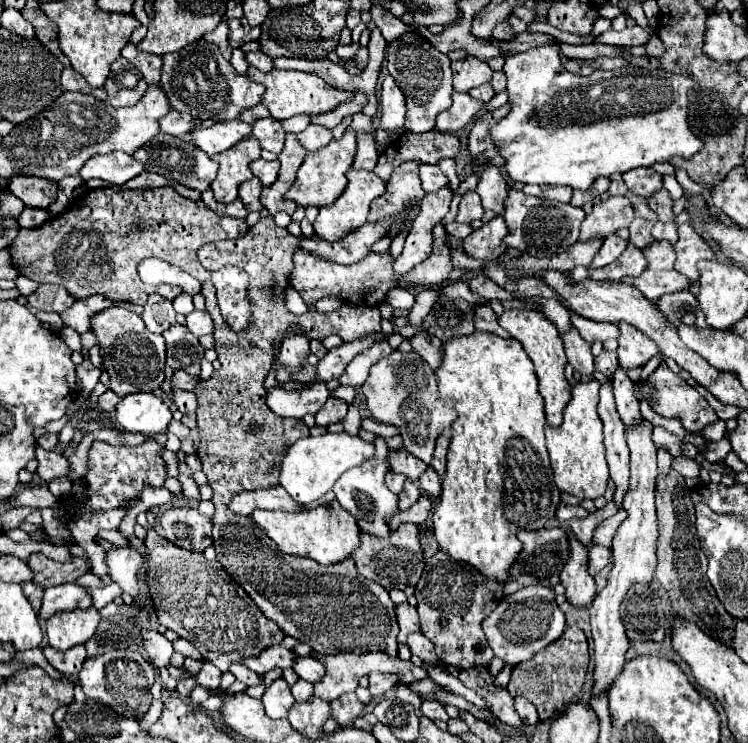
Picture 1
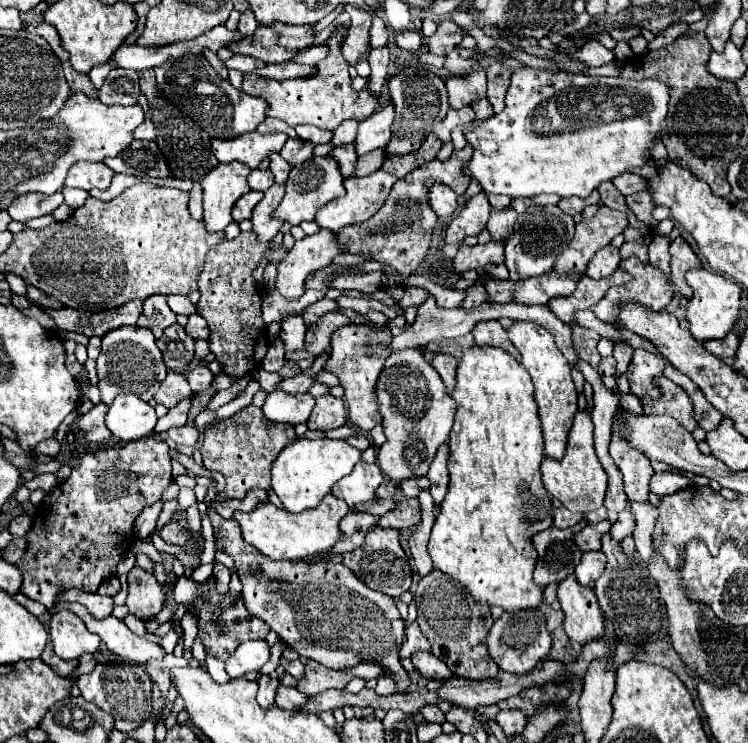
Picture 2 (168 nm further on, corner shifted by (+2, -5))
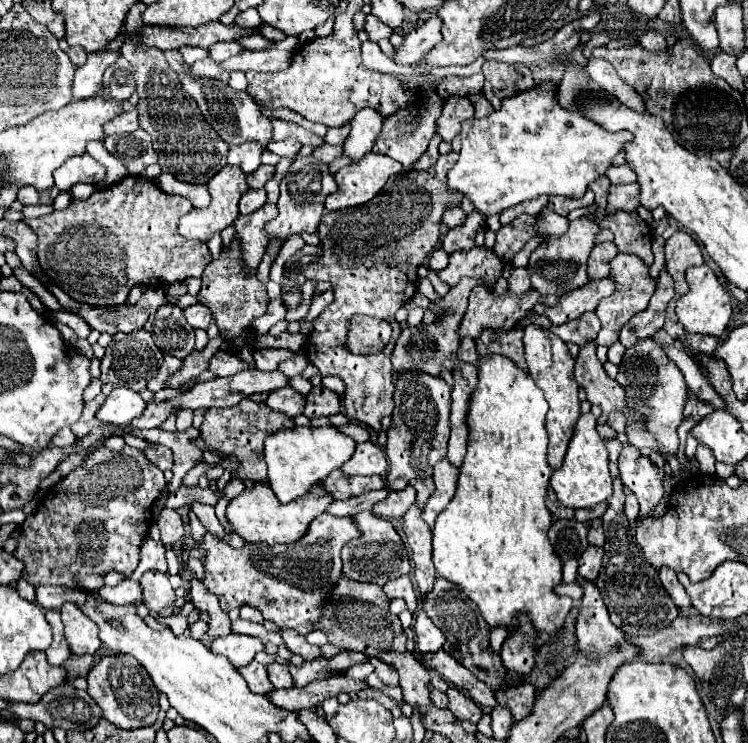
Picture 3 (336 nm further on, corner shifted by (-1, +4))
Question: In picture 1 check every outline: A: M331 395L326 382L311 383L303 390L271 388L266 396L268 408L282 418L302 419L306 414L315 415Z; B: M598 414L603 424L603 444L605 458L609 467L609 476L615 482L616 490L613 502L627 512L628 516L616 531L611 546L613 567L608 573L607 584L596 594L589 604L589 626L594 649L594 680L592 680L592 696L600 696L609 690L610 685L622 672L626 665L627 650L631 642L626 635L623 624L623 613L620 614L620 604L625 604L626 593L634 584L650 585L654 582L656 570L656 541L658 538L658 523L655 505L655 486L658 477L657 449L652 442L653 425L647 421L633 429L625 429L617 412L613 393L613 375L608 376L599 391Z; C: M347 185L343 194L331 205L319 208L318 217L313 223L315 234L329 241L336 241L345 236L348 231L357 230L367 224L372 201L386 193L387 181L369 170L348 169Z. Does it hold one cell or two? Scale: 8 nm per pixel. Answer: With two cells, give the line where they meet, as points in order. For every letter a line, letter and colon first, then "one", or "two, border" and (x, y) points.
A: one
B: two, border (625, 429), (625, 440), (628, 449), (628, 487), (620, 502), (621, 506)
C: one

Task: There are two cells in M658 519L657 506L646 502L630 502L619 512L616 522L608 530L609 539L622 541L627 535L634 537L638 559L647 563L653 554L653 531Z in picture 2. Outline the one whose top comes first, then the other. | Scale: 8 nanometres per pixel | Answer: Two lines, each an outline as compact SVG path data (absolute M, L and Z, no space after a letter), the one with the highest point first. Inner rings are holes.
M651 500L643 503L630 502L627 506L631 508L635 518L635 528L631 536L636 543L638 559L647 563L655 550L652 534L658 519L657 506L652 504Z
M626 508L619 512L616 522L608 530L609 539L612 541L622 541L627 535L632 535L635 528L635 518L631 508Z

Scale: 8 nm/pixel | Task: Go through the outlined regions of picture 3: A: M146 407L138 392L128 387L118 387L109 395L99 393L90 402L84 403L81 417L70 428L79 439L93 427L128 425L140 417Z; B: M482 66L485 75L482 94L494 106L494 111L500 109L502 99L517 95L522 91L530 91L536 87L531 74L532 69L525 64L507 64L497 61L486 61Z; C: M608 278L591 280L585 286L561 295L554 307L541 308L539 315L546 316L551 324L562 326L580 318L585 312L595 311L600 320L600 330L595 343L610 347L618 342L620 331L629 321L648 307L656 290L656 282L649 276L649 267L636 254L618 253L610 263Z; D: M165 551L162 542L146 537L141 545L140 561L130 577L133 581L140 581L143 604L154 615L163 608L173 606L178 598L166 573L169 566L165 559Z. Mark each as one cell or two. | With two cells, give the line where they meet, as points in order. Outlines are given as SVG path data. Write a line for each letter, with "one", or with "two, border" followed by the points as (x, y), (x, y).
A: two, border (106, 395), (94, 415), (100, 421), (107, 424)
B: one
C: two, border (608, 276), (613, 282), (614, 289), (596, 306), (595, 310)
D: two, border (165, 573), (157, 569), (149, 569), (139, 578), (140, 580)

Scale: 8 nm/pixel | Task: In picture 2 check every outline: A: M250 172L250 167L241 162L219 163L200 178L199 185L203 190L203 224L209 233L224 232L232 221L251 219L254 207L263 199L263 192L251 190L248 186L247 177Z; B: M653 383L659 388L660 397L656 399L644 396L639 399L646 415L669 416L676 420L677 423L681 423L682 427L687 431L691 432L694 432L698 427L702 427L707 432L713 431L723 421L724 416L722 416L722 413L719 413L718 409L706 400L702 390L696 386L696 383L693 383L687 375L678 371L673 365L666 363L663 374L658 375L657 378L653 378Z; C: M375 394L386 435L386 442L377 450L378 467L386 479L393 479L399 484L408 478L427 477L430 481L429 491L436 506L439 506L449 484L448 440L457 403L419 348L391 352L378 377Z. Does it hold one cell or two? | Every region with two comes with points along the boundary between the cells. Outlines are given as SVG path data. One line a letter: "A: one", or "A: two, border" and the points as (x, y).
A: two, border (250, 190), (233, 204), (230, 211), (233, 220)
B: two, border (662, 374), (673, 380), (687, 394), (692, 403), (693, 415), (699, 426)
C: two, border (447, 442), (445, 441), (437, 449), (425, 475)

